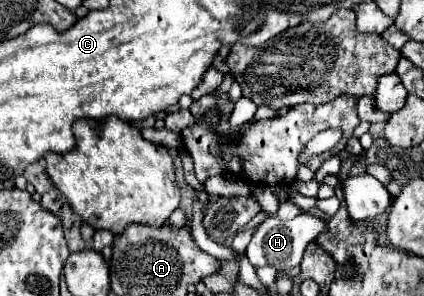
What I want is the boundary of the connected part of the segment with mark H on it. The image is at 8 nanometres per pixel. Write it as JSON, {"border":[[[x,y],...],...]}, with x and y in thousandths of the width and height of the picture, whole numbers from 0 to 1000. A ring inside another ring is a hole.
{"border":[[[710,720],[686,747],[667,747],[658,733],[630,733],[601,780],[578,861],[592,882],[597,902],[620,902],[620,895],[639,895],[644,909],[686,909],[700,902],[710,889],[715,848],[719,834],[743,814],[743,801],[752,787],[762,787],[767,760],[762,747],[752,747],[752,733],[738,733],[729,720]]]}

